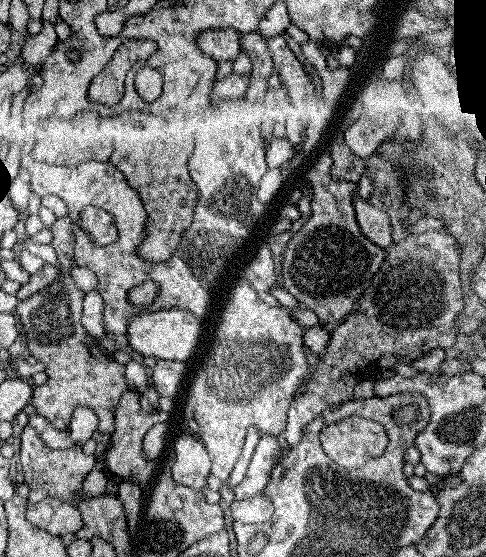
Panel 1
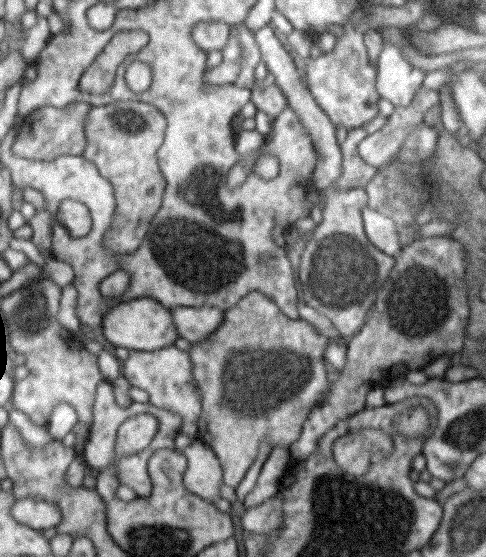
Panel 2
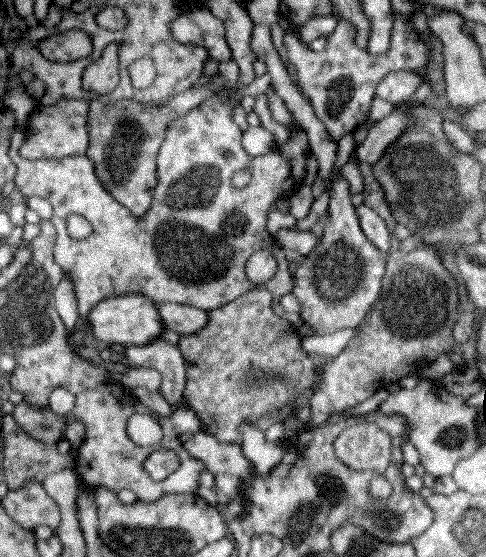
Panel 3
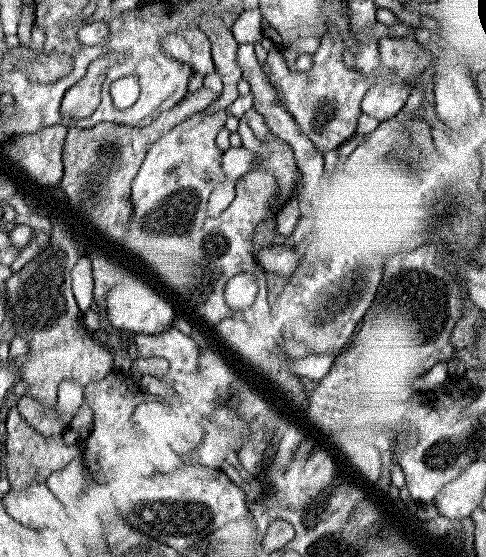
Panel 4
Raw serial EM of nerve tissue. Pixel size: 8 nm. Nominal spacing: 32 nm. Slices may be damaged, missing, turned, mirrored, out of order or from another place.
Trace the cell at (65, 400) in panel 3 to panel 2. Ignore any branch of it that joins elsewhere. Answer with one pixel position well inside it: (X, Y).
(65, 417)

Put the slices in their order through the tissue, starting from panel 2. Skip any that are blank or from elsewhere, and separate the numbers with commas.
2, 1, 4, 3

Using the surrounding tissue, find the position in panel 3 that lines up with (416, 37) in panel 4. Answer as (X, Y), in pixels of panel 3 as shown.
(428, 24)

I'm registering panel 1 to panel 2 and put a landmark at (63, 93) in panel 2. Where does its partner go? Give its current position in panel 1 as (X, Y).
(70, 101)

